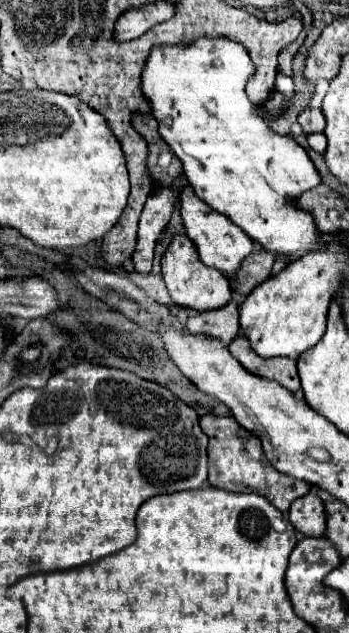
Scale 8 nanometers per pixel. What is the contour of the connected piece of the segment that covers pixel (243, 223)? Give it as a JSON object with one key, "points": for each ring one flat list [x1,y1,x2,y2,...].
{"points":[[197,39,189,45,171,45,171,47,157,47,155,51,151,51,149,59,147,59,147,65,143,69,143,77,141,77,141,83,143,83,143,95,147,95,147,99,151,101,151,109,153,109,153,117,157,117,159,121,159,133,161,137,167,141,167,145,171,147,171,151,181,159,183,163,183,169,185,169,185,175,189,179,189,183,193,185,195,193,205,199,207,205,211,205,215,211,227,215,235,225,239,225,253,241,257,241,263,249,275,253,275,255,289,255,291,261,293,259,299,259,303,257,305,253,313,251,313,249,323,249,325,245,317,245,317,227,315,227,315,221,313,221,313,215,307,213,307,211,301,211,297,207,297,197,307,191,307,189,313,189,321,183,321,177,313,165,313,161,309,159,307,151,295,141,291,139,289,135,277,135,273,133,269,127,267,127,267,121,261,119,261,115,257,115,257,107,249,101,247,93,245,93,245,83,247,79,253,75,255,67,251,63,251,59,247,57,247,51,243,51,243,47,235,41,229,41,229,39]]}

